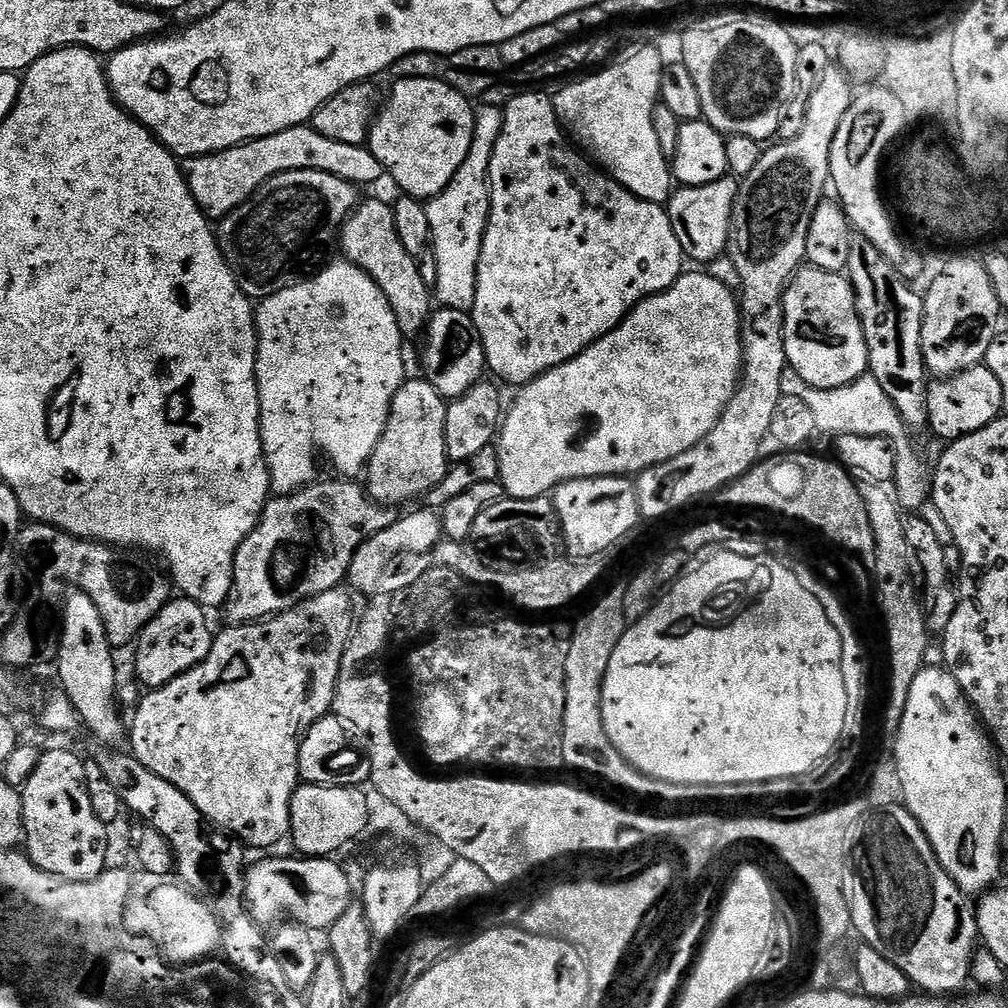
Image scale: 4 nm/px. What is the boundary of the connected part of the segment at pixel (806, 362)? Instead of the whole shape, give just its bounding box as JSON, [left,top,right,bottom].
[784,266,869,388]

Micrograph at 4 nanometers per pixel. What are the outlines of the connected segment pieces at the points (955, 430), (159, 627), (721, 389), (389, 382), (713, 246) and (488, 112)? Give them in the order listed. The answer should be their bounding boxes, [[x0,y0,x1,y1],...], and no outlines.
[[928,366,1004,442],[136,598,214,689],[498,271,744,500],[255,258,406,494],[667,178,740,266],[427,108,504,313]]

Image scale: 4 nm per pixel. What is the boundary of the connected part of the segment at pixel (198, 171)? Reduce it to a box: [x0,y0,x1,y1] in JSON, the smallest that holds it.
[186,126,385,218]

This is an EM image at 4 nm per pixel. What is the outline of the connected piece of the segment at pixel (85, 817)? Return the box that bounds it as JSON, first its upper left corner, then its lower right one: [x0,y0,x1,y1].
[20,748,109,885]

